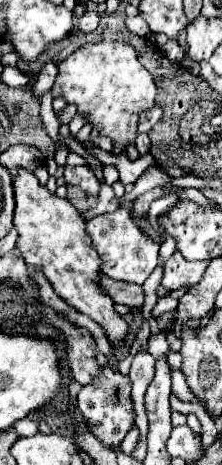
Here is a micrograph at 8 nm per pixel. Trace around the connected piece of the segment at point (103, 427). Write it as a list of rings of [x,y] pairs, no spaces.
[[[104,367],[96,379],[92,379],[88,385],[84,385],[76,397],[76,407],[84,415],[90,433],[108,449],[120,449],[126,433],[136,425],[134,423],[134,403],[132,403],[132,381],[128,375],[122,375],[120,371],[114,371],[110,367]]]

